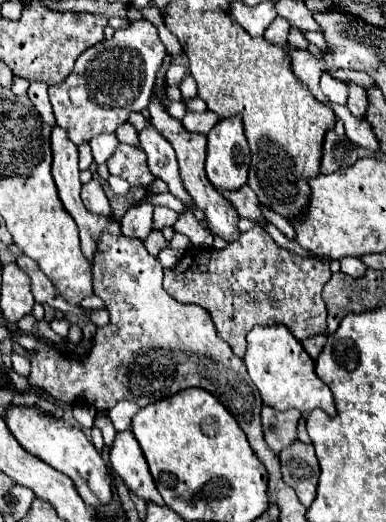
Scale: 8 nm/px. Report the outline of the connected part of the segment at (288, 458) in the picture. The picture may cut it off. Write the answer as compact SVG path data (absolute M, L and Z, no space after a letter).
M295 442L287 446L281 454L281 470L283 480L297 492L297 498L303 506L311 506L317 496L317 480L319 480L319 462L311 444Z

